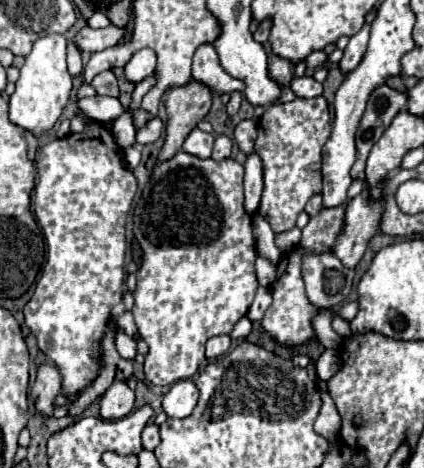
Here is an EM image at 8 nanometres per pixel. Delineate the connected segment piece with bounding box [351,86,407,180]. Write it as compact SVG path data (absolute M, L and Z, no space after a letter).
M381 86L377 88L377 92L373 92L373 96L369 98L367 110L363 114L363 120L357 128L357 136L355 136L357 162L351 168L353 178L365 180L365 162L367 162L369 150L381 138L385 128L391 124L393 116L403 108L407 108L405 94L391 90L389 86Z

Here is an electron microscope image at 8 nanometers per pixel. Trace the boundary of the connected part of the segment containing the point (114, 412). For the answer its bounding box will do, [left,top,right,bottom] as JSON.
[101,382,135,420]

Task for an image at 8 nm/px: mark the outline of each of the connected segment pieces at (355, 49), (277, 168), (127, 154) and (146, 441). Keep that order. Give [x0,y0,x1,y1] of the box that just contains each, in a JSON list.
[[339,24,369,74],[255,96,331,232],[123,146,141,170],[141,422,159,450]]

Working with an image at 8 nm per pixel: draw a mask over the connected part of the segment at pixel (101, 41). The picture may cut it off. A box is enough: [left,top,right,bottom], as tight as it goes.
[73,24,127,52]

